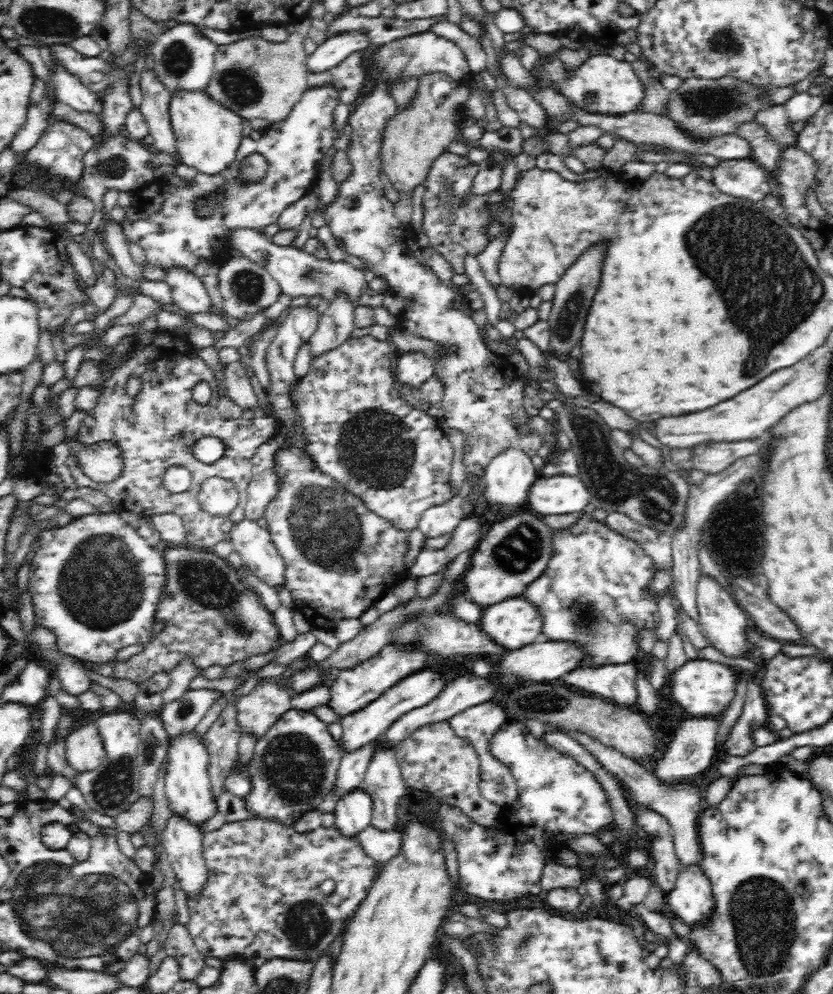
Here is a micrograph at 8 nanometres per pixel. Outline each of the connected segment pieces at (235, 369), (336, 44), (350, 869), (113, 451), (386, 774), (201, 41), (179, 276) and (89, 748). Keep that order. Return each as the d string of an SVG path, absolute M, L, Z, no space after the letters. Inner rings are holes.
M244 361L232 362L225 366L224 384L226 384L225 392L232 402L244 409L257 407L256 393L246 375Z
M358 32L337 34L317 46L316 50L306 56L306 67L313 74L330 72L353 52L364 50L370 46L366 35Z
M252 817L248 820L225 823L220 829L214 832L205 833L203 840L203 857L206 863L207 872L205 873L204 885L196 892L187 895L187 906L190 914L190 922L188 922L188 933L196 945L196 949L200 951L200 955L206 958L218 958L222 962L246 962L252 967L252 972L256 973L263 964L269 960L276 958L289 958L290 960L316 960L318 956L322 956L322 952L332 944L332 941L346 928L344 924L348 922L348 918L352 916L359 904L365 900L370 887L374 884L377 877L378 863L363 849L360 840L356 834L340 833L338 827L333 825L330 828L320 826L313 829L313 832L302 833L294 828L292 823L287 824L282 820L275 818ZM325 880L334 880L335 889L325 894L320 891L320 884Z
M77 438L67 442L71 449L71 455L76 457L76 463L80 466L82 472L86 472L92 480L96 482L110 482L114 478L119 478L124 469L124 458L122 458L122 450L114 440L102 440L102 442L94 442L94 444L84 444Z
M380 749L370 761L364 780L363 789L372 797L373 814L370 825L381 832L394 832L401 828L398 819L400 798L408 793L408 786L403 779L398 759L394 756L395 749Z
M179 23L161 32L151 47L153 72L172 96L187 92L207 92L213 76L215 54L219 46L203 34L197 25Z
M170 266L170 268L164 268L164 270L166 271L165 281L170 285L173 302L176 303L178 308L192 314L210 312L213 305L208 296L208 291L206 291L206 287L204 287L200 278L193 271L183 266Z
M95 722L72 731L64 745L69 766L80 773L96 770L107 759L107 752Z

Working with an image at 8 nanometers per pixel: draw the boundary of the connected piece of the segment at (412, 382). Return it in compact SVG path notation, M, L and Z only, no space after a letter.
M412 350L398 355L397 378L402 386L419 387L435 372L436 360L420 350Z

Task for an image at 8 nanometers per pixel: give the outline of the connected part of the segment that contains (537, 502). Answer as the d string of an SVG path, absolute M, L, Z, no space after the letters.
M574 475L541 476L531 486L526 505L539 515L572 514L580 512L591 499L584 481Z

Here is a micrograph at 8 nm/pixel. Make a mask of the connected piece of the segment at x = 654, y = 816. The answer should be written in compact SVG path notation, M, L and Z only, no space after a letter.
M629 800L631 808L633 808L633 814L635 814L635 822L638 824L639 831L648 835L651 839L651 860L654 863L654 869L651 869L651 873L654 876L658 886L662 889L662 892L666 895L675 887L676 876L684 865L680 862L680 859L676 857L674 853L673 834L671 833L671 826L669 822L657 811L652 811L644 805L639 805L634 800Z

